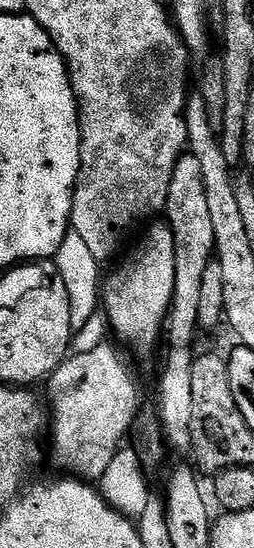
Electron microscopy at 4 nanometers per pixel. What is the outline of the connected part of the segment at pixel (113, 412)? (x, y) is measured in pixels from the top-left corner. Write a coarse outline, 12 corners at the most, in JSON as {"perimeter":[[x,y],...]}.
{"perimeter":[[114,343],[46,381],[52,460],[97,482],[140,415]]}

